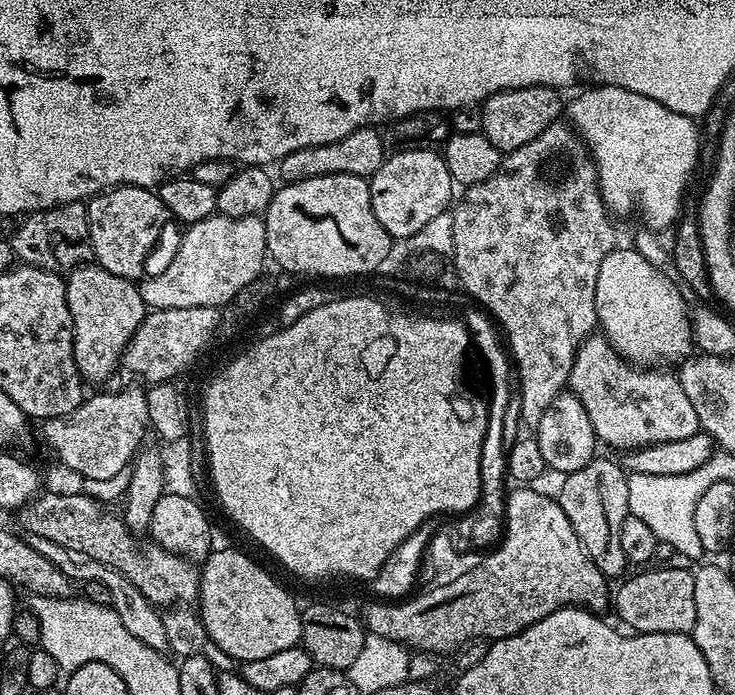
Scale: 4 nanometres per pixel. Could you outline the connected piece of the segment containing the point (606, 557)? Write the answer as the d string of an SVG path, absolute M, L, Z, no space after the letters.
M593 458L582 470L574 470L563 477L558 499L566 518L570 518L570 526L574 526L574 534L578 534L578 542L586 550L590 562L602 570L605 578L623 577L624 568L629 567L628 559L622 554L621 531L622 522L630 515L628 511L628 478L619 463L612 460Z

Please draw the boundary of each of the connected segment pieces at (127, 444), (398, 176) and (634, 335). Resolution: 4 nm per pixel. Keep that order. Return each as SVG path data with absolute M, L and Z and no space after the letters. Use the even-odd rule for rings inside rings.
M141 387L89 395L68 416L43 421L44 440L70 471L88 480L112 480L131 465L136 453L141 451L144 435L149 435L144 394L145 389Z
M432 148L393 151L385 159L384 165L368 180L374 218L382 222L382 230L386 230L386 234L396 242L402 242L410 234L418 234L426 222L449 211L454 200L452 188L454 181L450 170L446 170L443 155Z
M632 246L613 248L598 270L596 323L612 348L630 364L672 366L693 355L692 321L689 305L684 305L685 293L671 275L662 273Z

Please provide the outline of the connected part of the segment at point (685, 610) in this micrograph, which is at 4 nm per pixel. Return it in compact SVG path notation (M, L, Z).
M652 566L647 570L637 571L640 572L637 576L629 575L617 592L615 589L614 608L616 604L616 612L620 615L621 622L629 624L633 633L691 634L694 630L696 611L692 572L689 569L668 567L672 566Z

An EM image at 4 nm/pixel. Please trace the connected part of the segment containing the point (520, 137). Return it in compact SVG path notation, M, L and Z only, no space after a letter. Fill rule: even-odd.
M526 86L525 88L502 90L498 94L486 98L480 105L480 113L482 114L480 131L501 154L518 150L518 146L526 146L526 142L534 142L534 138L538 138L538 134L542 134L542 130L546 130L551 124L555 124L561 119L566 104L563 99L560 101L560 96L561 93L557 89L546 86Z

